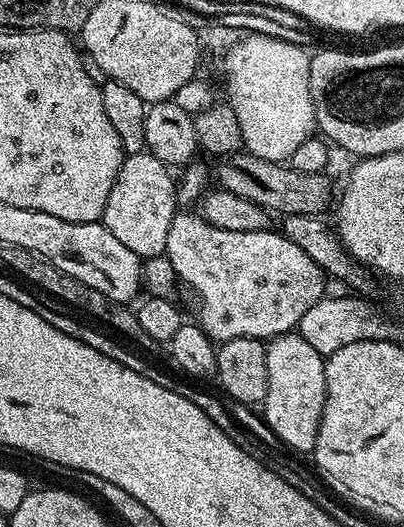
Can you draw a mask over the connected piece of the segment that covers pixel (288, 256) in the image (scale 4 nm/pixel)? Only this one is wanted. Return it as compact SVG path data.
M175 213L172 228L168 228L165 255L172 264L175 279L198 293L197 325L215 343L221 344L237 337L269 340L279 334L289 334L297 327L308 308L312 308L327 293L327 275L322 273L312 256L296 248L296 244L285 240L253 242L255 239L251 235L224 232L215 226L209 226L202 219L201 213L182 213Z

